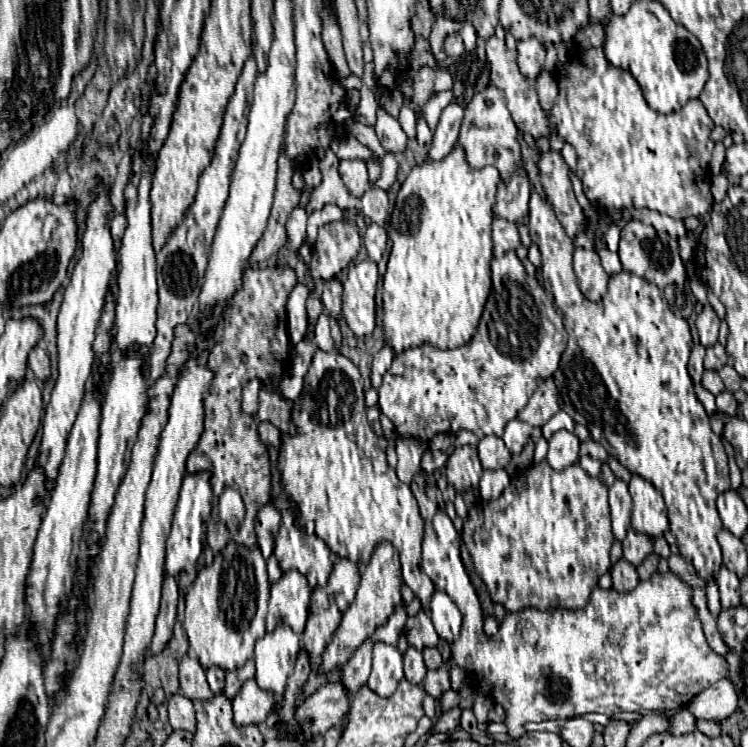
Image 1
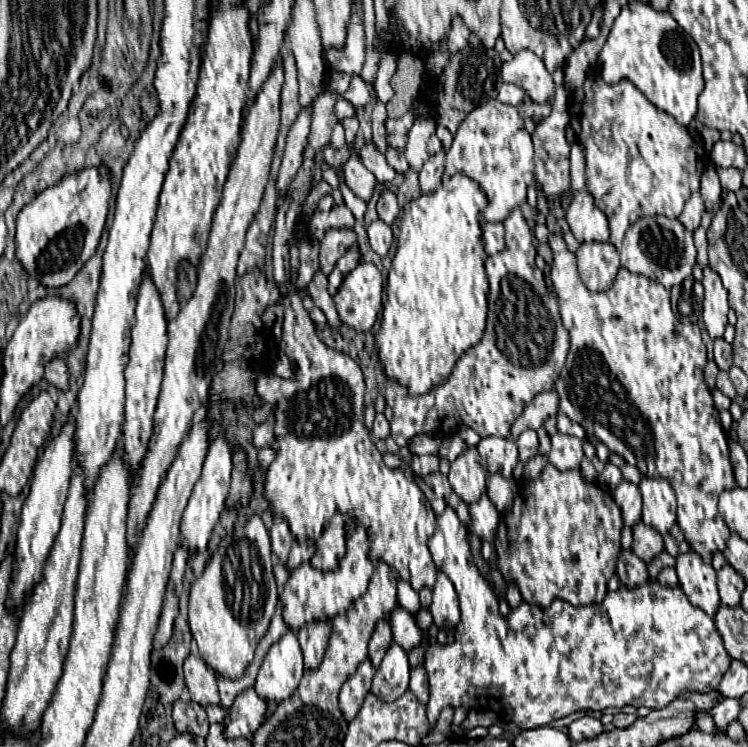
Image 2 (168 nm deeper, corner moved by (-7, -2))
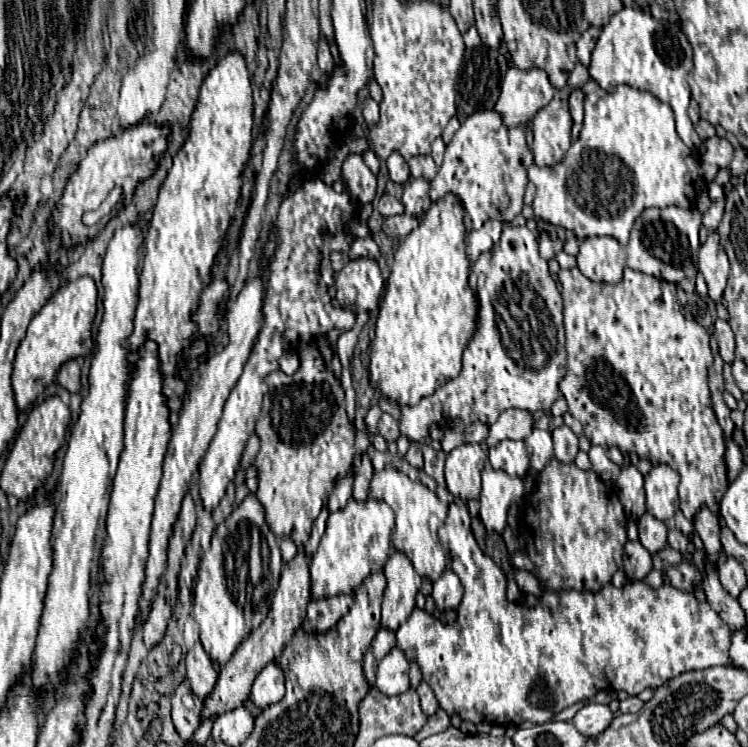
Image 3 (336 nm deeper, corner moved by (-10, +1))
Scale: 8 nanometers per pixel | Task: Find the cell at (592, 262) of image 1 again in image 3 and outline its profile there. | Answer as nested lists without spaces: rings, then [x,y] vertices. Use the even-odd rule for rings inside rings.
[[[610,236],[586,238],[580,244],[580,252],[576,256],[578,270],[594,280],[618,284],[622,280],[622,270],[626,266],[626,250],[618,244],[618,240]]]

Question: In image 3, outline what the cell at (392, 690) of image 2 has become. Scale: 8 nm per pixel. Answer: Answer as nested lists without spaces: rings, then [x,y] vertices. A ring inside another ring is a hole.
[[[392,648],[384,660],[378,664],[378,674],[376,674],[376,688],[388,696],[402,694],[410,688],[408,680],[408,660],[406,656],[398,650]]]

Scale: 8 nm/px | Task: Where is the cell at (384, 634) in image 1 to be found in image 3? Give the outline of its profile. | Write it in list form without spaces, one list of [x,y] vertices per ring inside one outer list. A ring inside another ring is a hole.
[[[450,504],[446,524],[440,530],[440,540],[452,558],[452,570],[464,586],[464,598],[458,606],[456,622],[444,626],[426,610],[414,608],[396,632],[398,648],[406,658],[416,660],[422,678],[430,684],[440,708],[446,710],[448,716],[456,714],[474,724],[544,724],[564,708],[584,698],[592,698],[598,690],[626,690],[628,694],[640,694],[644,688],[658,688],[686,670],[702,670],[730,662],[730,628],[706,602],[700,604],[690,592],[670,586],[654,590],[638,580],[628,582],[622,588],[608,584],[600,592],[544,592],[544,608],[540,604],[528,608],[502,598],[501,614],[501,596],[504,596],[501,591],[506,590],[506,576],[476,544],[470,524],[468,508]]]

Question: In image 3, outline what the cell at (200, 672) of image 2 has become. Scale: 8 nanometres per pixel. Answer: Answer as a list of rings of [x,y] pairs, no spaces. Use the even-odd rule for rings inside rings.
[[[194,644],[192,650],[188,650],[186,654],[186,680],[192,686],[192,692],[204,700],[210,690],[216,684],[216,670],[212,666],[212,660],[208,658],[208,654],[204,652],[202,644]]]

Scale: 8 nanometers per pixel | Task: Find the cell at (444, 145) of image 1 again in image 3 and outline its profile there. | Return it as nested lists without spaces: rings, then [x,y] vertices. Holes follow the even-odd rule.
[[[416,178],[410,180],[404,186],[404,194],[402,194],[402,204],[404,204],[404,214],[408,216],[416,216],[424,210],[424,200],[428,196],[428,182],[424,178]]]

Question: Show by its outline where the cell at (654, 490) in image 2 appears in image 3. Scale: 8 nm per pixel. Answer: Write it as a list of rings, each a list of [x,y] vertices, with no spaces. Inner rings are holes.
[[[666,464],[654,466],[644,476],[644,488],[646,488],[646,508],[652,516],[656,516],[662,522],[670,522],[680,508],[678,500],[678,482],[680,476]]]

